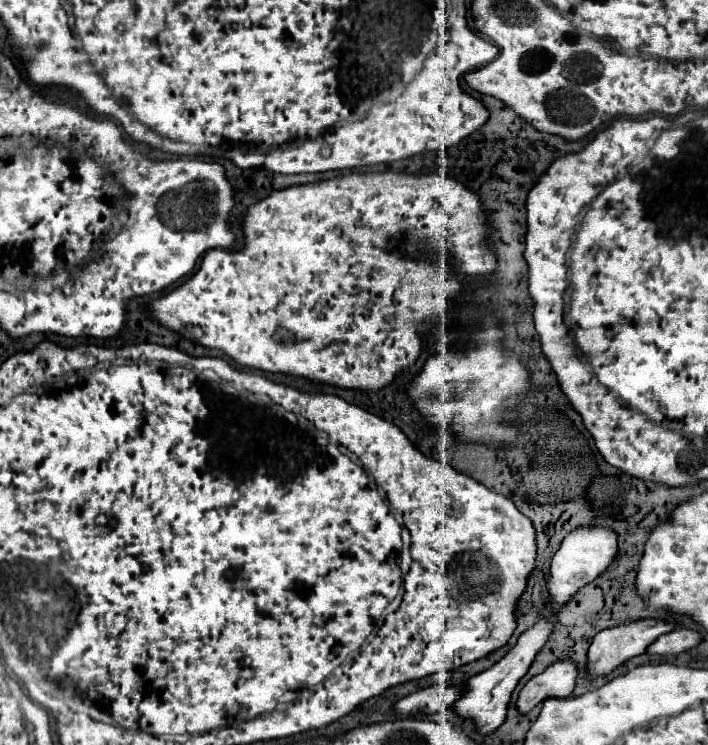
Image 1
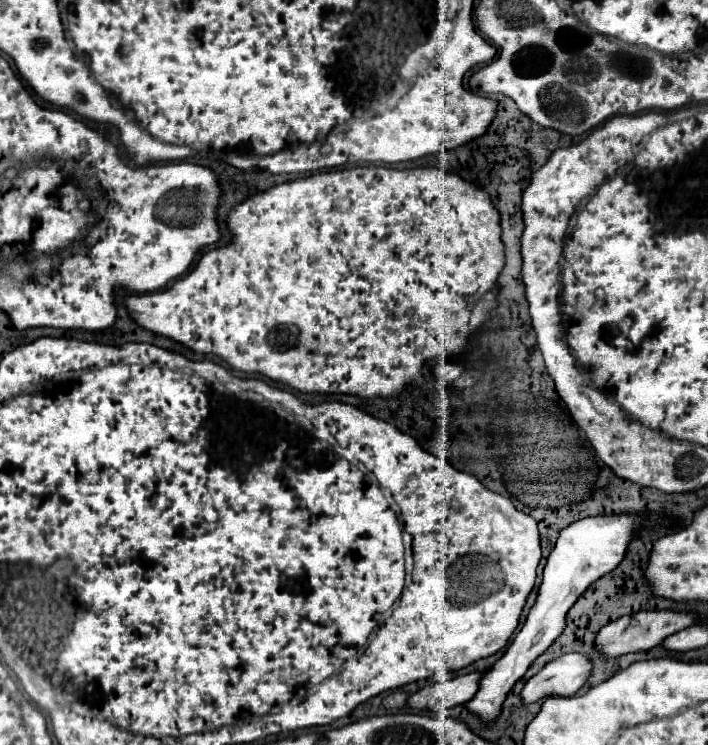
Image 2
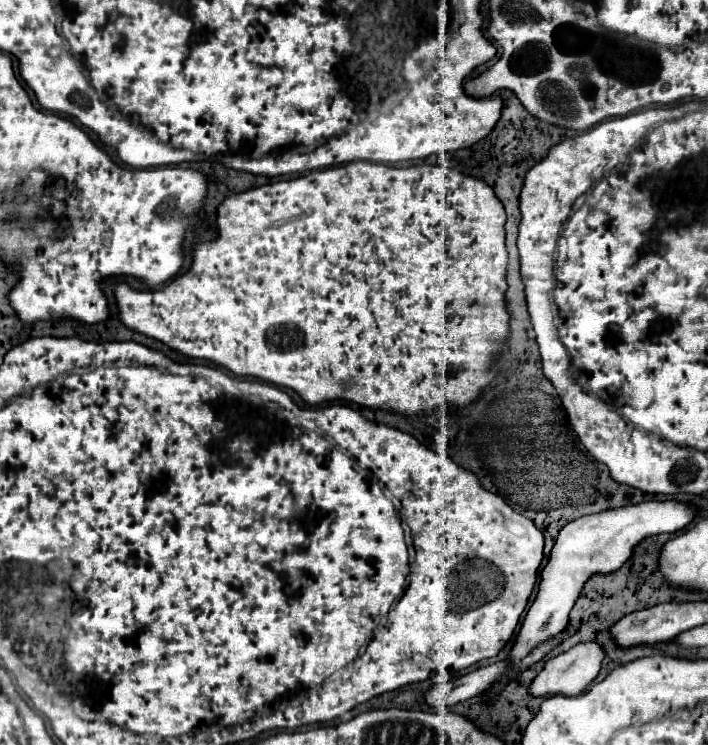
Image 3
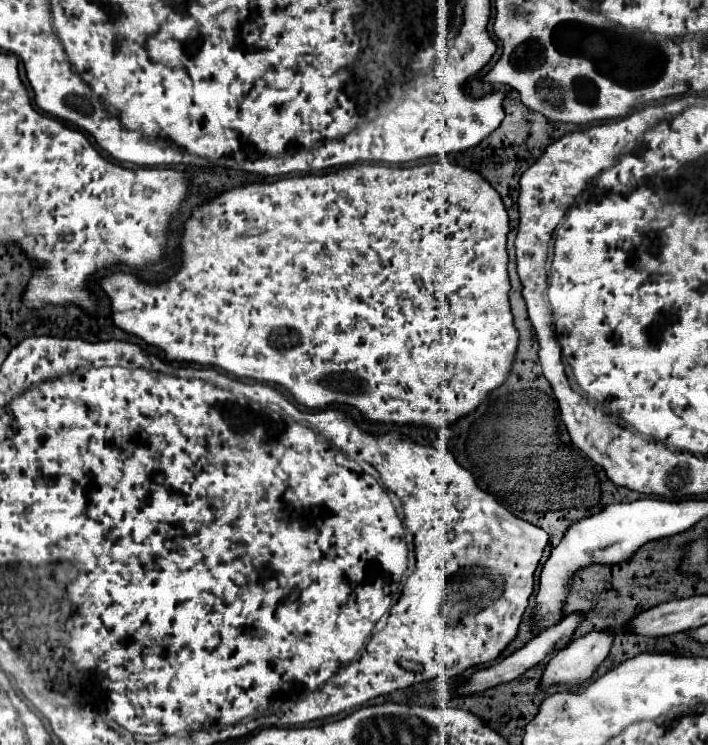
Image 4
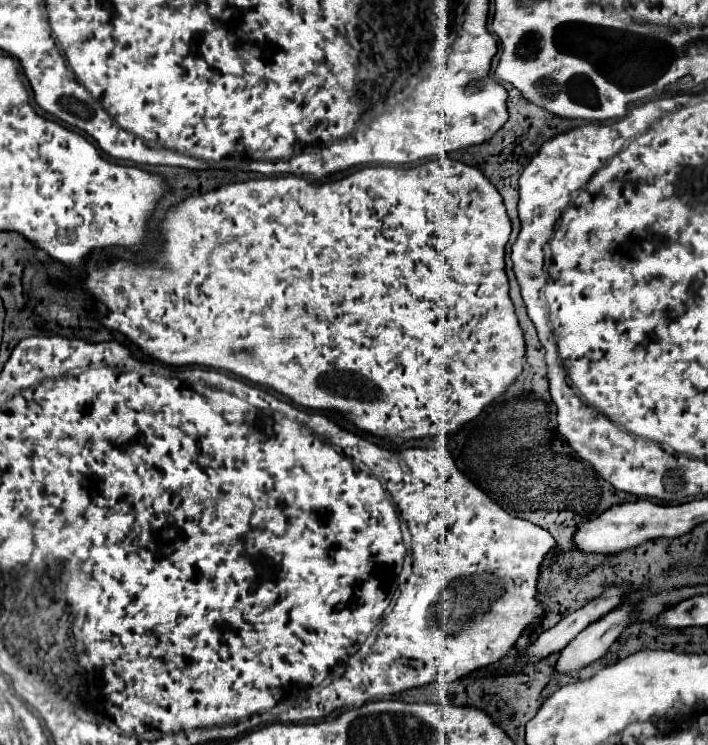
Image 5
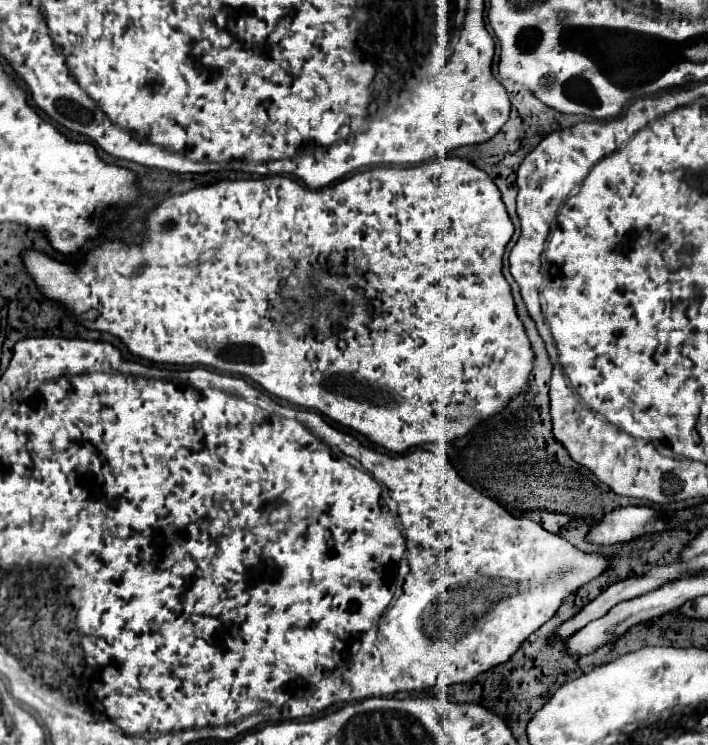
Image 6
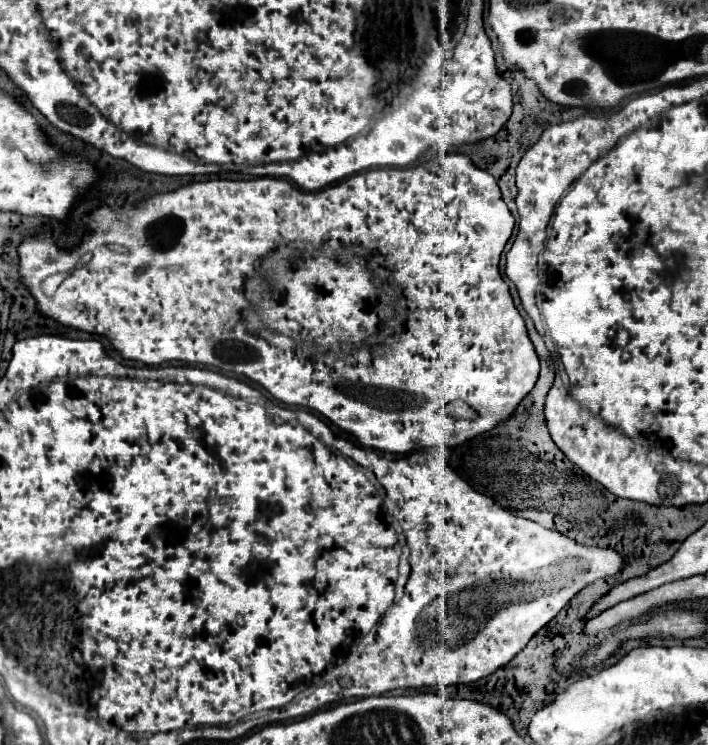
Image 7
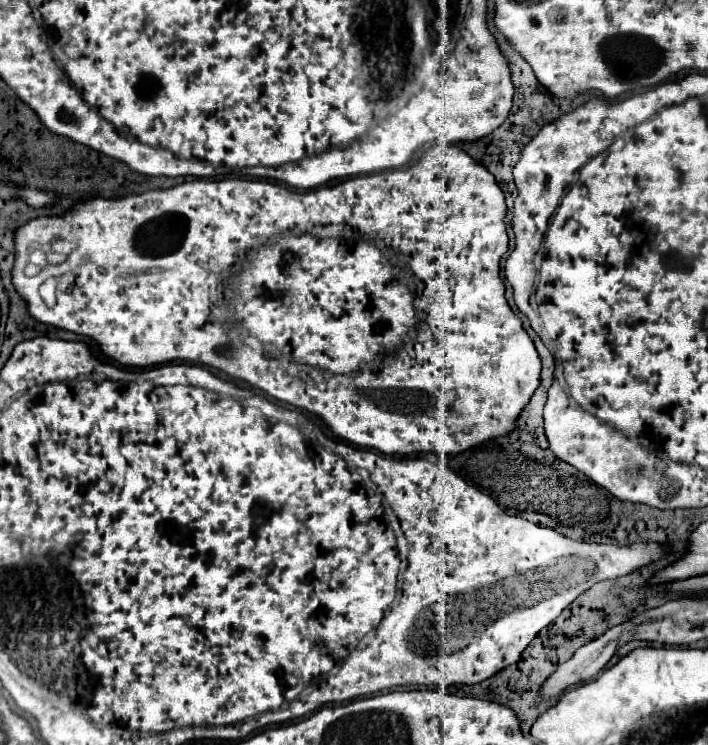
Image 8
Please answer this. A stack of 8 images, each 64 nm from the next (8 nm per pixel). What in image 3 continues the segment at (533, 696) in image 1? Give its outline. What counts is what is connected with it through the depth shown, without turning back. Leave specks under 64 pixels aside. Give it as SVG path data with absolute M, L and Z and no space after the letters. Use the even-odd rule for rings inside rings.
M596 642L578 644L576 648L570 648L568 652L548 660L542 672L532 680L528 694L576 696L598 676L602 658L604 652Z

